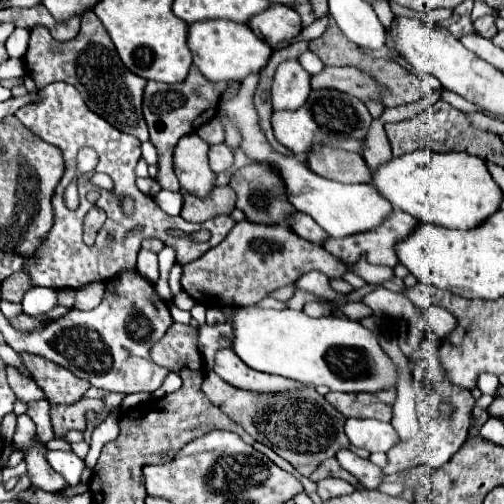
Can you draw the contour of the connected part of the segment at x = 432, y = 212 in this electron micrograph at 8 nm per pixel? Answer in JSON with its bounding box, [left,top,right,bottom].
[371,149,503,229]

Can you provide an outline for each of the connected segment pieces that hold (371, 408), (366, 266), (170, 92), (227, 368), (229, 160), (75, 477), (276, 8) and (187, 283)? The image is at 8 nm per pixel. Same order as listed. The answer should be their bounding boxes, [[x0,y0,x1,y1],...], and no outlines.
[[325,391,391,421],[353,259,395,285],[143,67,227,191],[213,347,307,393],[209,143,233,173],[47,451,85,485],[249,5,303,47],[181,219,349,307]]

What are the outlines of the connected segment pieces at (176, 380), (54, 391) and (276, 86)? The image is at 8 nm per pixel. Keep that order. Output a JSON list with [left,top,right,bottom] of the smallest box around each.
[[151,373,181,397],[21,353,87,405],[273,61,311,109]]

